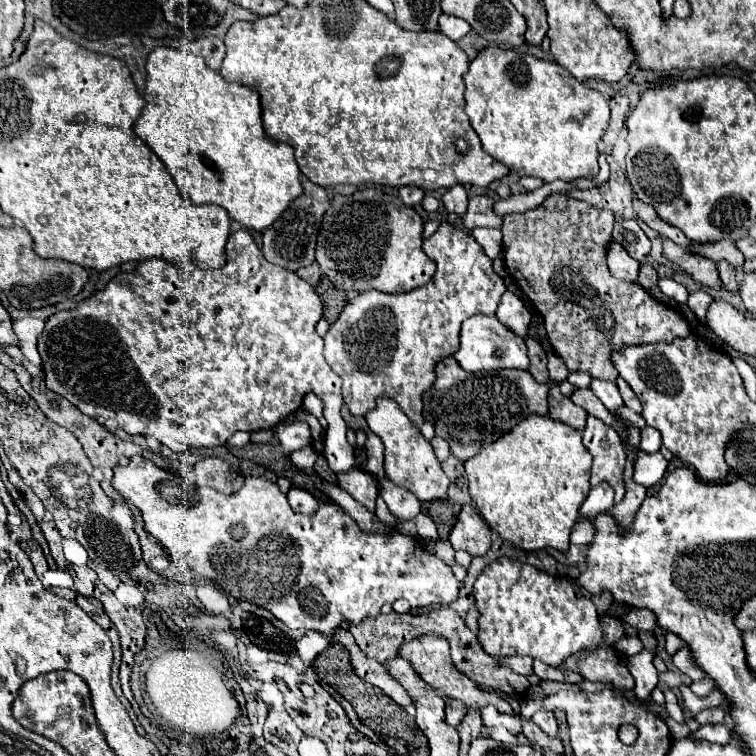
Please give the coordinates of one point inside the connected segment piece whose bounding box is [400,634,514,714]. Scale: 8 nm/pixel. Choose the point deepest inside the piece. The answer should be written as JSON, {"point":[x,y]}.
{"point":[430,656]}

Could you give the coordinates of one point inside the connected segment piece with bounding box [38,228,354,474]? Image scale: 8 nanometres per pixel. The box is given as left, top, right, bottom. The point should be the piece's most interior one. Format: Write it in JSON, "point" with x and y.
{"point":[189,356]}

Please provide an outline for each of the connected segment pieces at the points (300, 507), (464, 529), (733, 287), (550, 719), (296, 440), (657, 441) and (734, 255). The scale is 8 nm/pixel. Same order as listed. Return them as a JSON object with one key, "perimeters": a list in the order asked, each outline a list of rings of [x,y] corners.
{"perimeters":[[[[290,488],[288,492],[288,502],[292,506],[294,512],[302,512],[302,514],[312,514],[318,508],[318,500],[310,494],[310,491],[305,488]]],[[[464,506],[448,540],[454,550],[466,550],[472,556],[484,556],[492,546],[492,530],[470,506]]],[[[720,262],[718,264],[718,274],[720,274],[720,280],[722,280],[722,286],[730,292],[738,292],[738,280],[736,280],[736,274],[734,274],[734,268],[728,264],[728,262]]],[[[538,712],[536,716],[532,716],[532,720],[550,736],[556,736],[556,730],[558,730],[558,724],[556,724],[556,718],[552,712]]],[[[296,420],[296,422],[282,422],[278,426],[278,440],[286,452],[304,448],[311,445],[311,430],[306,420]]],[[[650,426],[642,428],[642,442],[640,442],[640,446],[642,446],[646,452],[658,452],[660,446],[662,446],[662,436],[660,436],[660,432],[658,432],[656,428],[650,428]]],[[[710,242],[710,244],[696,244],[694,246],[696,254],[700,256],[706,256],[714,262],[720,262],[720,260],[728,260],[734,268],[742,266],[744,264],[744,254],[736,248],[734,242]]]]}

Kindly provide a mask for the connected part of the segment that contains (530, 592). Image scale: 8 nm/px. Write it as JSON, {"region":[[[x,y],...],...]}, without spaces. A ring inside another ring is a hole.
{"region":[[[496,560],[484,572],[474,584],[474,596],[476,596],[476,608],[480,610],[480,644],[484,652],[490,656],[532,656],[538,658],[550,666],[560,666],[564,658],[580,652],[580,650],[592,650],[600,644],[602,628],[598,622],[596,608],[592,600],[584,598],[580,590],[572,586],[566,578],[556,578],[546,572],[540,572],[538,568],[530,564],[520,564],[516,560]]]}

